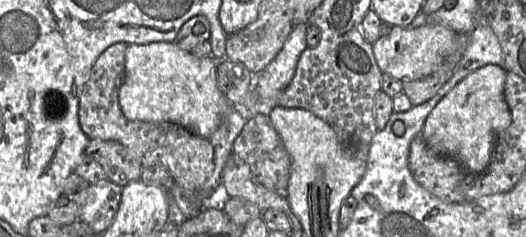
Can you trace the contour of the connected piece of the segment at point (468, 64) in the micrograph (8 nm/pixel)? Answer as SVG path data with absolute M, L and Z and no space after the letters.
M481 23L469 35L469 43L451 78L441 87L439 95L445 96L473 71L494 64L504 68L504 55L500 42L486 23Z

